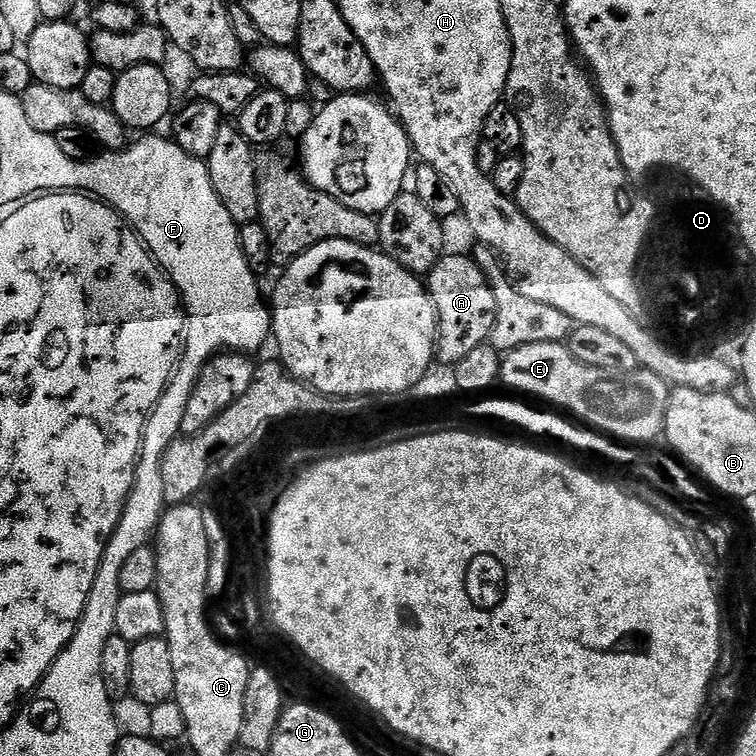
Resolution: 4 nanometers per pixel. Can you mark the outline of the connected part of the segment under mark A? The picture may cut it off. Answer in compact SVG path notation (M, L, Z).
M441 256L426 276L426 291L432 297L440 319L438 360L454 366L474 346L489 343L496 325L496 290L484 277L484 272L468 256Z

